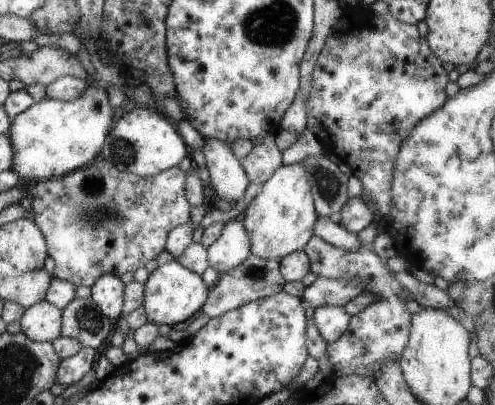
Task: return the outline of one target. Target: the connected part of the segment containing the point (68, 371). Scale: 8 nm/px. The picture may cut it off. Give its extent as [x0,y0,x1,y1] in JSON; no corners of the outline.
[56,347,98,389]

